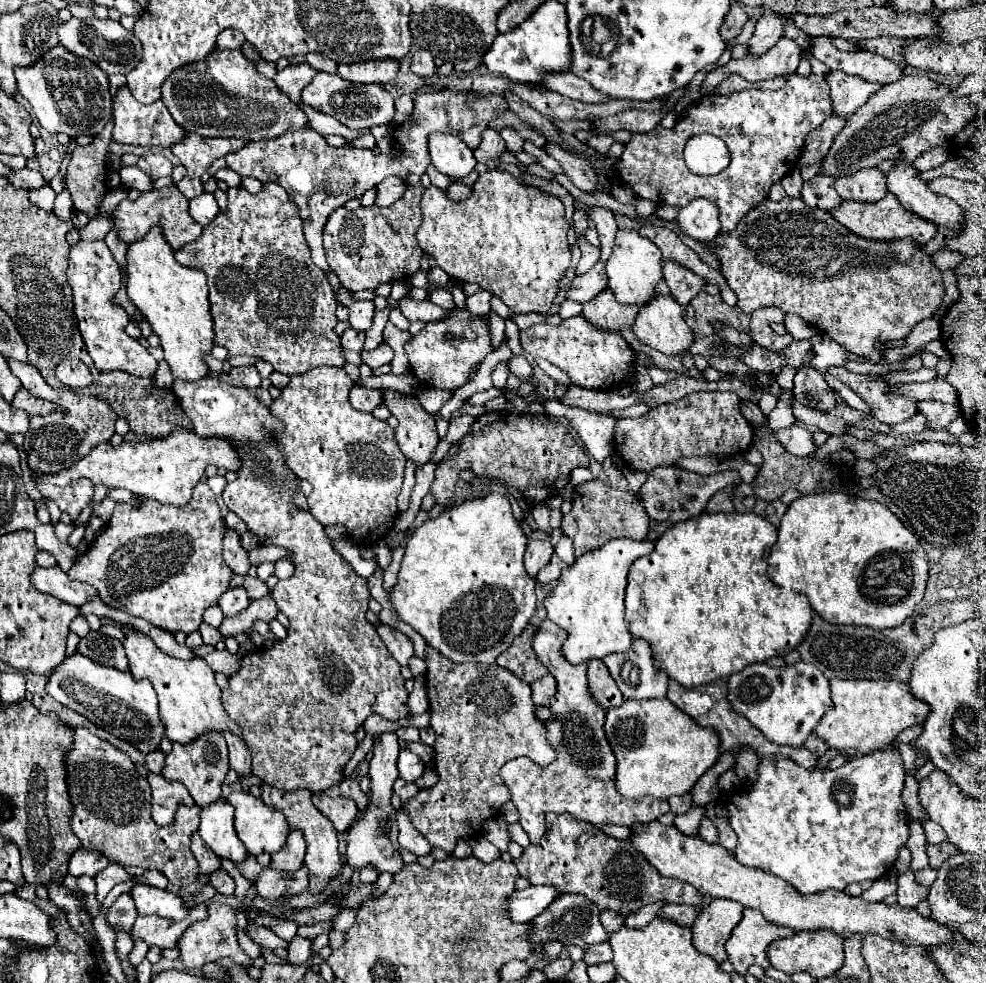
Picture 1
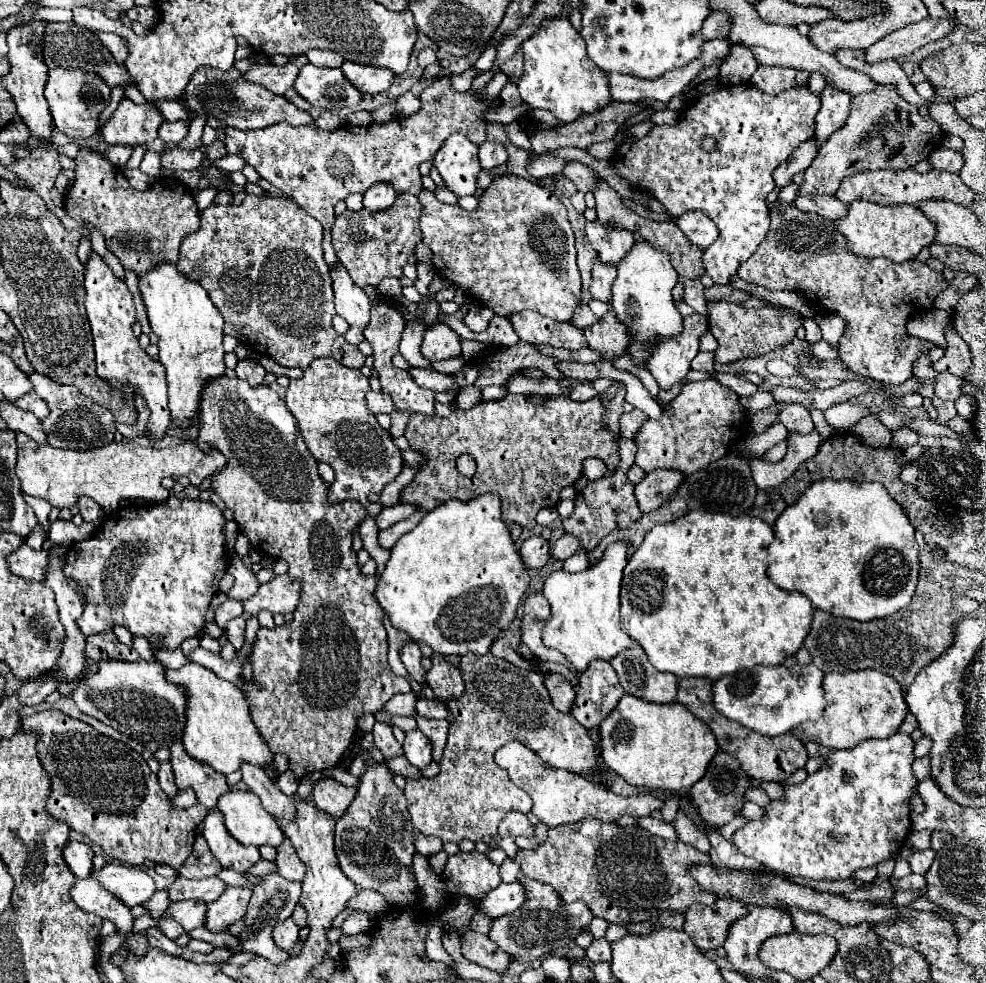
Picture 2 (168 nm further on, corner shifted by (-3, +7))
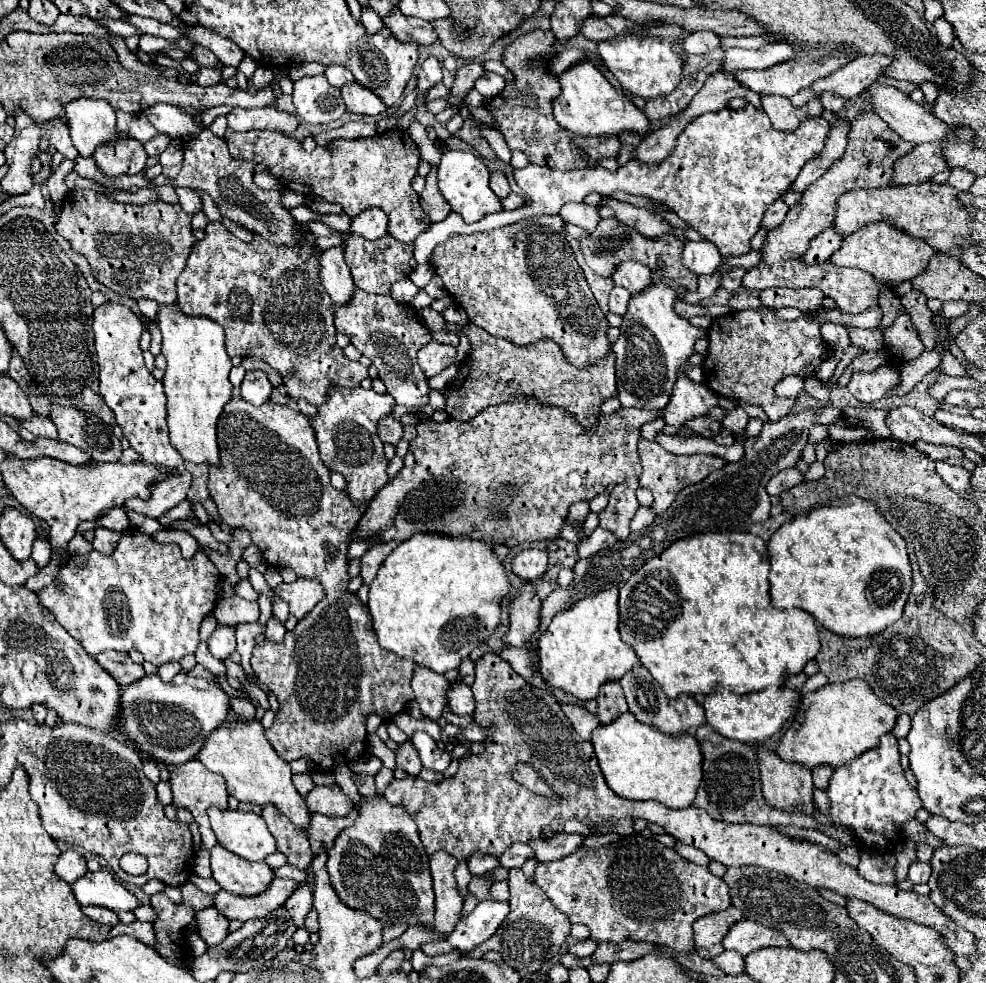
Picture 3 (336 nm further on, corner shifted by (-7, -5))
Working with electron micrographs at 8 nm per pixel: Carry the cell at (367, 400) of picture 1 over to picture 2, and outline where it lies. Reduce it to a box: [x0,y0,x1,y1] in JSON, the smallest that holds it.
[366,392,392,414]

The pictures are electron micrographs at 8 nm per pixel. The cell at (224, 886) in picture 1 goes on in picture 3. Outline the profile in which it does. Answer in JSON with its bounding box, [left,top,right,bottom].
[150,882,212,966]

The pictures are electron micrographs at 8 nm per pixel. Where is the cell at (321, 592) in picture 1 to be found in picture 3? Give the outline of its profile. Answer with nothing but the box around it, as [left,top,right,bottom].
[208,400,416,770]

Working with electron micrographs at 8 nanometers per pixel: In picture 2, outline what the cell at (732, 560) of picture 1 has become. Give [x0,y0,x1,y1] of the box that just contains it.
[622,510,812,680]

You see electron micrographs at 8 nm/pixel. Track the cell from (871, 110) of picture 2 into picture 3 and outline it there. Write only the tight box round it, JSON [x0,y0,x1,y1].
[760,112,914,264]

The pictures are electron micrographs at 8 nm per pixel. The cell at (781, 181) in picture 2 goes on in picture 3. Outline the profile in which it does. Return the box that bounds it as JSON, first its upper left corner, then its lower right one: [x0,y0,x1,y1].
[760,198,788,230]

